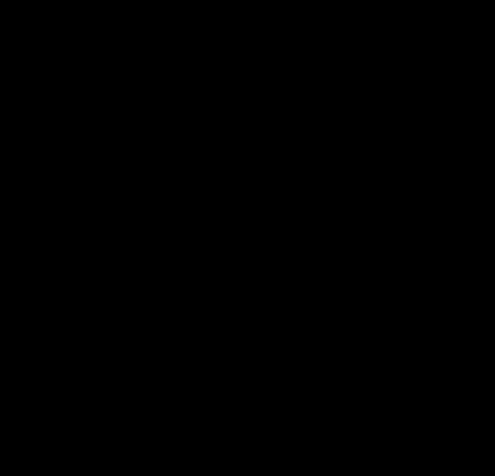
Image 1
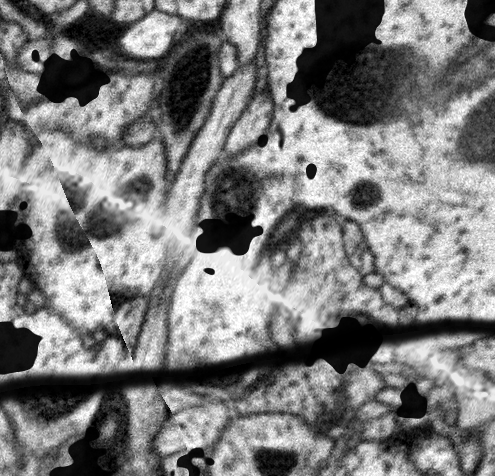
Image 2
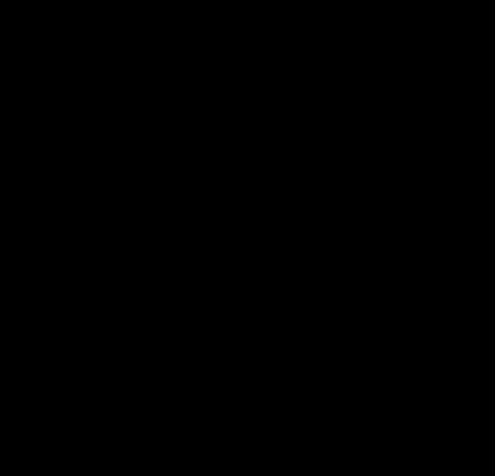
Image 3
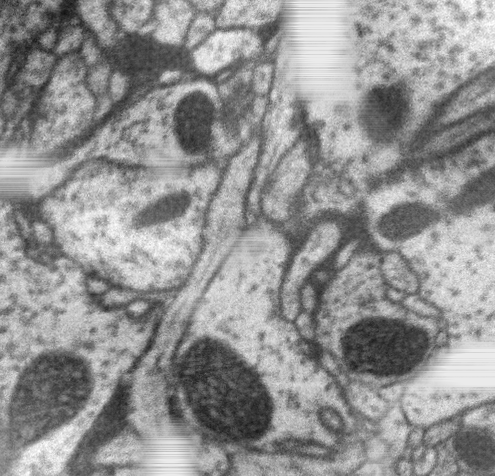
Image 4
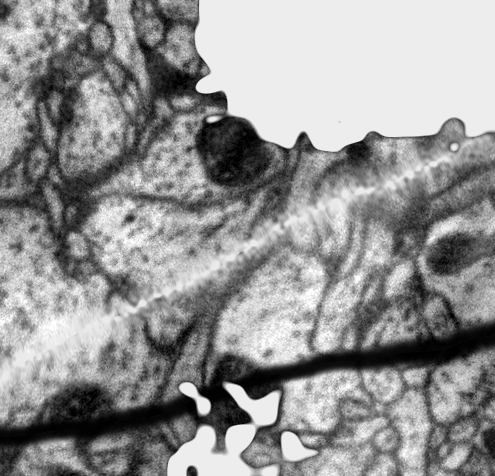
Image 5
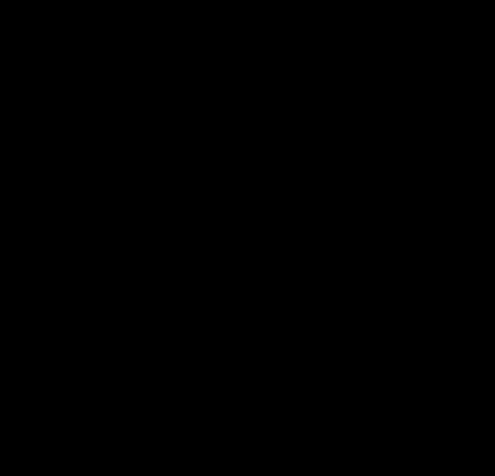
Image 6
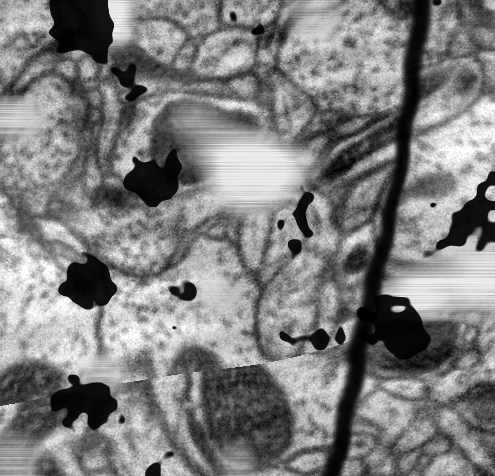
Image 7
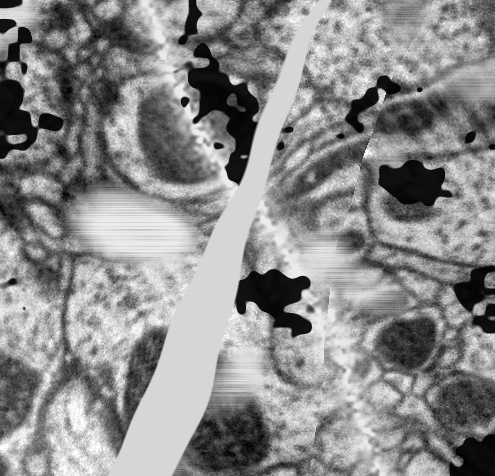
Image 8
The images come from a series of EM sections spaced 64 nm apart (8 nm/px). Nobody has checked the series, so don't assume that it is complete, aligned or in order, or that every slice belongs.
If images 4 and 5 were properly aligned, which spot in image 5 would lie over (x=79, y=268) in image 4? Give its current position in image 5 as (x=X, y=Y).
(x=105, y=284)

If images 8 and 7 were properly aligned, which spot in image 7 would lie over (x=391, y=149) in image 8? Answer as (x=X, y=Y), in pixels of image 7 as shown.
(x=387, y=155)

